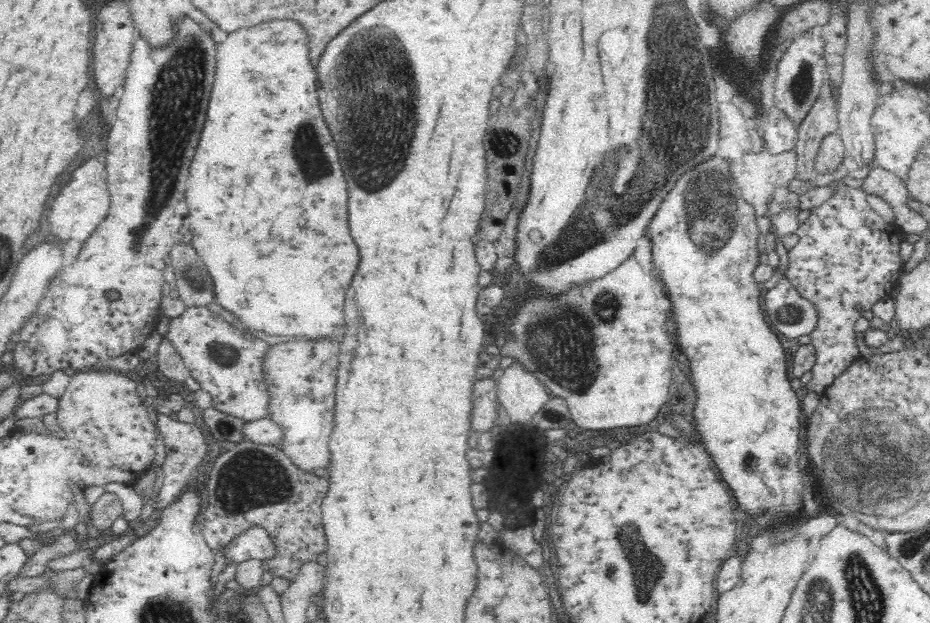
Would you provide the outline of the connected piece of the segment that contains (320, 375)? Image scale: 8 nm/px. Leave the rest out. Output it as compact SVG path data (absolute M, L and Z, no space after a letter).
M300 336L300 340L296 338L276 340L274 350L265 363L266 382L268 382L271 398L269 416L280 424L285 434L285 442L280 446L282 450L290 454L296 465L308 471L322 472L331 454L328 438L332 436L332 430L334 430L332 428L332 406L334 406L332 392L336 386L339 350L336 344L340 344L340 338L332 337L330 340L306 338L304 340L304 336Z

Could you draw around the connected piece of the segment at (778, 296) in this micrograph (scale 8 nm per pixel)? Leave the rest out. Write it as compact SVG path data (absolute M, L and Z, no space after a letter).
M783 278L777 288L769 292L763 292L761 295L762 316L764 323L770 326L770 330L775 332L778 337L788 344L790 340L794 342L794 338L805 343L809 332L814 330L816 324L816 313L810 303L800 297L796 290L790 286Z

